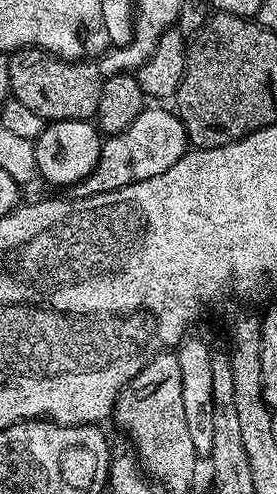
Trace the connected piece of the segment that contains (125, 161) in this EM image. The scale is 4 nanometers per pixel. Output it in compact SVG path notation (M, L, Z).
M146 106L139 118L127 126L119 134L108 137L101 145L99 162L93 173L76 185L78 197L94 196L100 192L119 190L123 186L131 186L135 182L143 182L147 178L155 178L155 174L163 174L163 170L171 170L179 158L183 158L190 147L183 122L176 111L165 109L165 106Z

